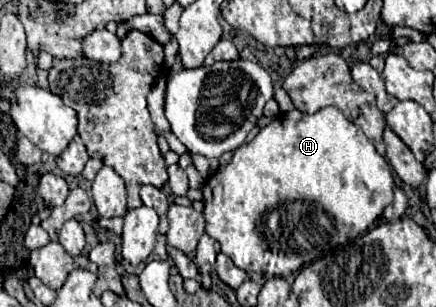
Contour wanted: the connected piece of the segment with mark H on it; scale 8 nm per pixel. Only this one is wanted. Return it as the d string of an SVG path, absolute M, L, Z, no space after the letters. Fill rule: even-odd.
M324 107L314 115L306 115L300 113L296 109L288 111L288 113L280 113L276 115L276 121L272 121L270 125L266 125L250 143L240 145L232 159L226 165L220 165L218 171L206 181L204 187L204 219L206 219L206 233L216 239L222 247L222 251L234 261L236 267L244 269L246 273L254 271L254 273L262 273L264 277L288 277L296 271L300 271L304 265L316 261L318 257L322 257L328 249L336 247L336 245L344 245L350 239L366 233L366 229L382 215L382 209L392 203L394 199L394 179L388 167L388 161L376 153L374 145L368 141L368 137L362 133L362 129L358 129L352 121L348 121L340 109L336 107Z

